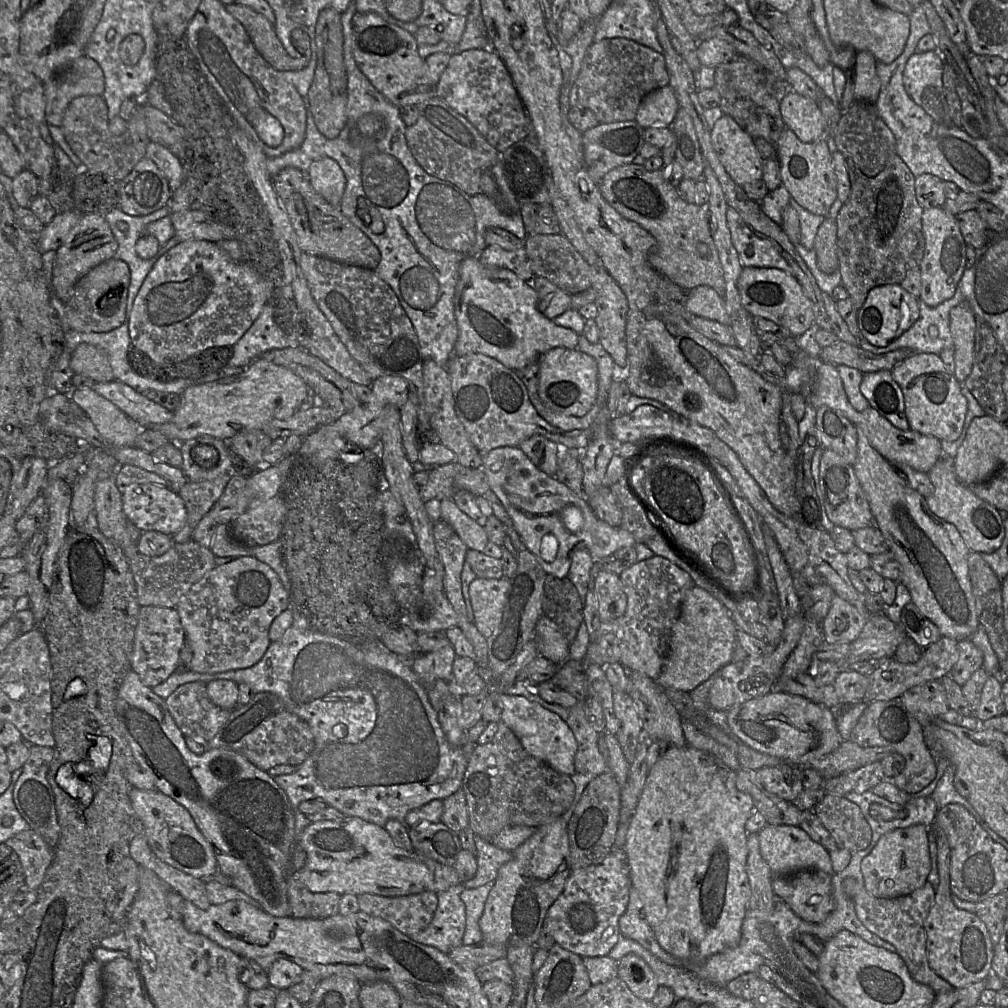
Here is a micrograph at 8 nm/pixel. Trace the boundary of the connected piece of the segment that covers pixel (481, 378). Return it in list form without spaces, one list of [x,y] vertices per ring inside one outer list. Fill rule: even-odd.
[[[481,353],[452,356],[446,365],[450,376],[455,412],[471,442],[481,456],[499,447],[519,447],[520,443],[533,435],[542,435],[558,444],[562,451],[584,450],[589,443],[589,429],[565,431],[547,422],[532,404],[528,389],[515,370],[498,360]]]

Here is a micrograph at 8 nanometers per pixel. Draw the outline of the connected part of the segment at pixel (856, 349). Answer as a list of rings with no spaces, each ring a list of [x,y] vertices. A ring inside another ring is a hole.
[[[837,341],[820,352],[820,362],[835,366],[845,365],[855,368],[863,374],[878,371],[891,371],[901,363],[910,352],[895,350],[883,355],[875,355],[863,350],[858,345]]]

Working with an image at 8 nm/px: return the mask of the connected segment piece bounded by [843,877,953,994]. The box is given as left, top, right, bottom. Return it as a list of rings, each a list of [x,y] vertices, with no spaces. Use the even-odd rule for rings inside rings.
[[[848,877],[843,881],[843,889],[853,902],[857,916],[863,925],[870,932],[896,947],[915,981],[929,986],[936,994],[953,989],[950,983],[932,970],[927,956],[925,920],[935,901],[937,888],[927,882],[922,888],[906,896],[876,898],[869,894],[864,884],[853,877]]]

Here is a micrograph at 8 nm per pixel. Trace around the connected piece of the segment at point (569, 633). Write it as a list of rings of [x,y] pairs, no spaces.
[[[546,576],[542,613],[560,628],[571,644],[584,621],[584,603],[568,577]]]

